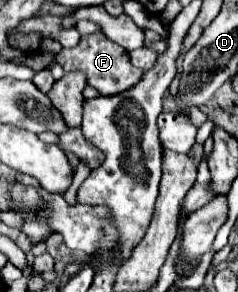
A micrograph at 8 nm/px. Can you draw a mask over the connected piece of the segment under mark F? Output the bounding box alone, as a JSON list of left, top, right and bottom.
[54,33,144,97]

